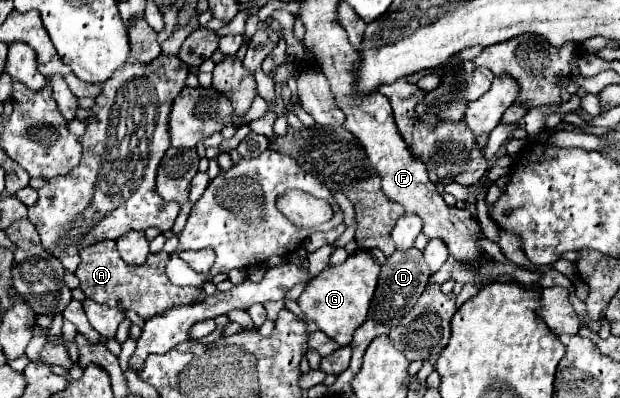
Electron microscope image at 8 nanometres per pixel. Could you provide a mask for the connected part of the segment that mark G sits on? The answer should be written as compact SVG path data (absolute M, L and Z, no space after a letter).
M368 252L352 254L344 264L328 266L318 274L318 278L310 280L306 290L298 298L298 306L304 312L304 318L312 320L328 338L332 338L338 346L348 346L352 342L354 330L366 320L378 276L380 264Z

